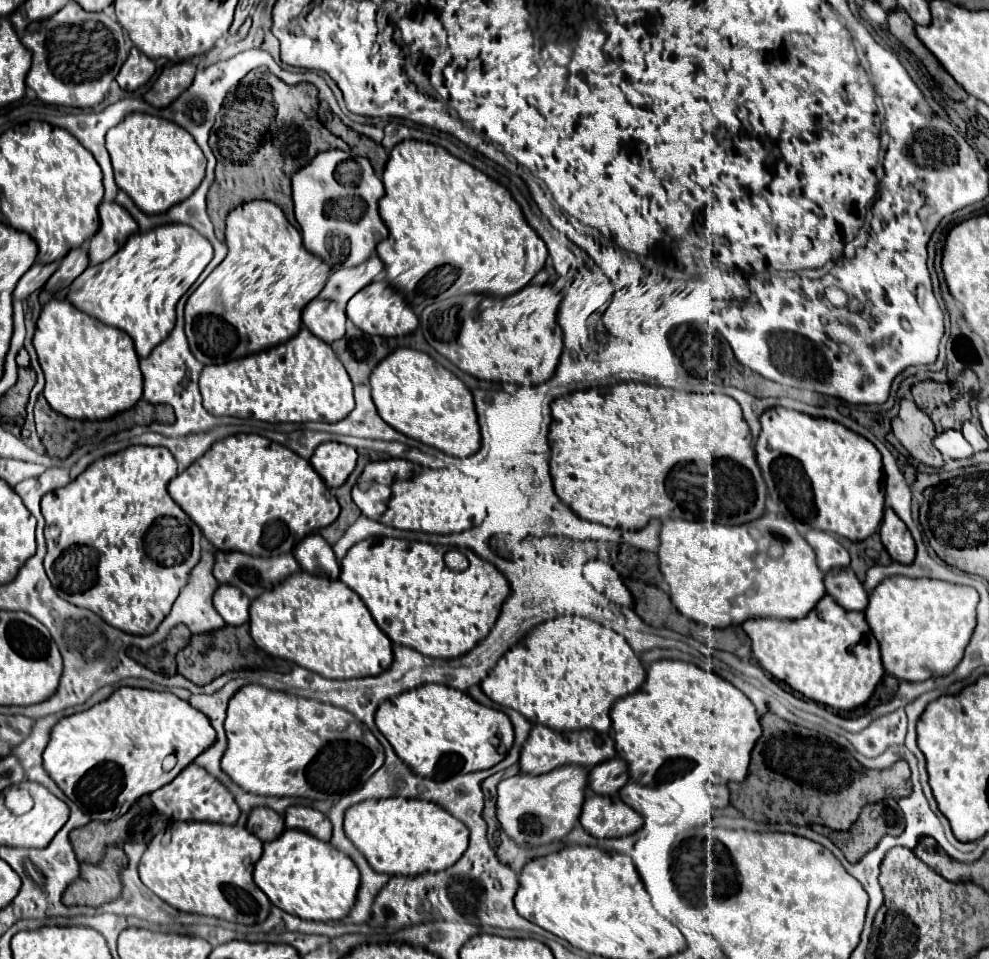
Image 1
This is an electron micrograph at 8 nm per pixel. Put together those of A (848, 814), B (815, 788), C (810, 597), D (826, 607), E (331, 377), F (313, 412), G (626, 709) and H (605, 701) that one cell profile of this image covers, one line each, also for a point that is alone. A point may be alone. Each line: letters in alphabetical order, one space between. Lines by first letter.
A B
C
D
E F
G
H

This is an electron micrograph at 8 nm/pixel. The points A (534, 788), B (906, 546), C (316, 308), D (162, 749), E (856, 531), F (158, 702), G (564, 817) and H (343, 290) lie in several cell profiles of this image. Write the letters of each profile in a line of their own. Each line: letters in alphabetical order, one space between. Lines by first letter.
A G
B
C
D F
E
H

